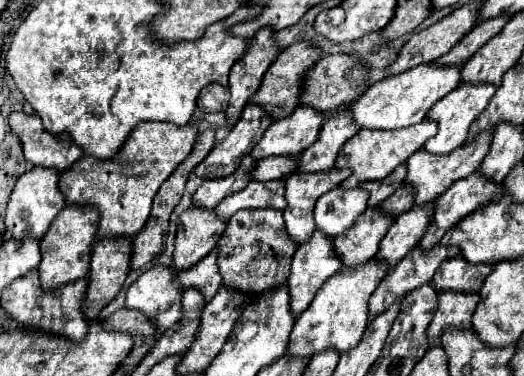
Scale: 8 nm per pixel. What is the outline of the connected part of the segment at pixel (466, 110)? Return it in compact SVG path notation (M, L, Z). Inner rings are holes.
M478 84L476 88L460 88L458 86L454 92L444 96L442 100L438 100L426 116L426 120L438 124L438 132L430 140L426 140L424 150L430 152L430 154L450 154L452 150L462 146L464 140L468 138L470 124L486 110L486 106L488 106L490 98L494 96L494 92L496 92L496 88L492 88L492 84Z

